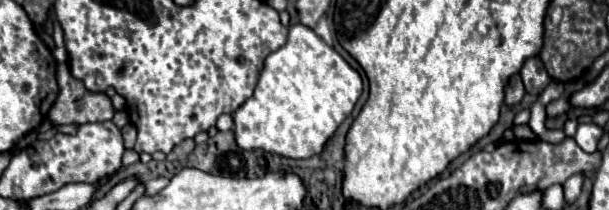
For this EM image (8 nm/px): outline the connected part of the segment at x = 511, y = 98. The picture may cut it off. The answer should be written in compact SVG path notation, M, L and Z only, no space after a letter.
M513 74L509 78L509 84L505 88L505 104L513 106L513 104L519 104L521 98L525 94L525 88L523 88L523 82L521 82L521 76L519 74Z

